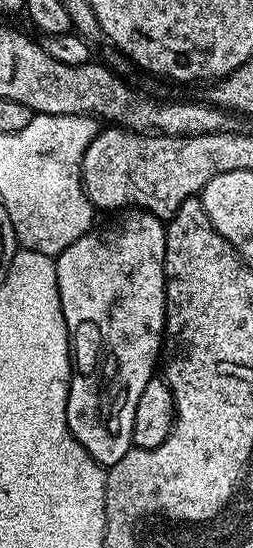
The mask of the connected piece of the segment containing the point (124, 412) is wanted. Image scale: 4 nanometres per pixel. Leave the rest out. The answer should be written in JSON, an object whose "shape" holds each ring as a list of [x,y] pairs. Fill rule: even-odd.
{"shape":[[[131,213],[131,227],[127,227],[127,231],[123,231],[123,235],[115,235],[115,239],[111,239],[111,243],[99,243],[99,239],[81,237],[77,241],[73,241],[73,245],[69,245],[69,249],[65,249],[59,254],[63,263],[54,260],[55,272],[57,273],[56,283],[57,285],[63,283],[63,293],[59,296],[59,304],[63,310],[63,317],[67,321],[68,332],[79,343],[78,347],[73,349],[74,371],[70,376],[67,392],[67,427],[90,455],[99,455],[99,461],[103,459],[99,466],[104,469],[114,467],[117,461],[121,461],[121,457],[125,457],[127,452],[132,450],[131,432],[135,429],[135,406],[145,389],[145,385],[153,377],[154,371],[151,370],[154,367],[156,370],[157,360],[161,355],[161,344],[165,339],[164,311],[166,309],[167,288],[159,291],[159,255],[167,256],[167,229],[164,220],[158,219],[156,215],[150,213]],[[95,427],[103,427],[103,435],[95,435]]]}

